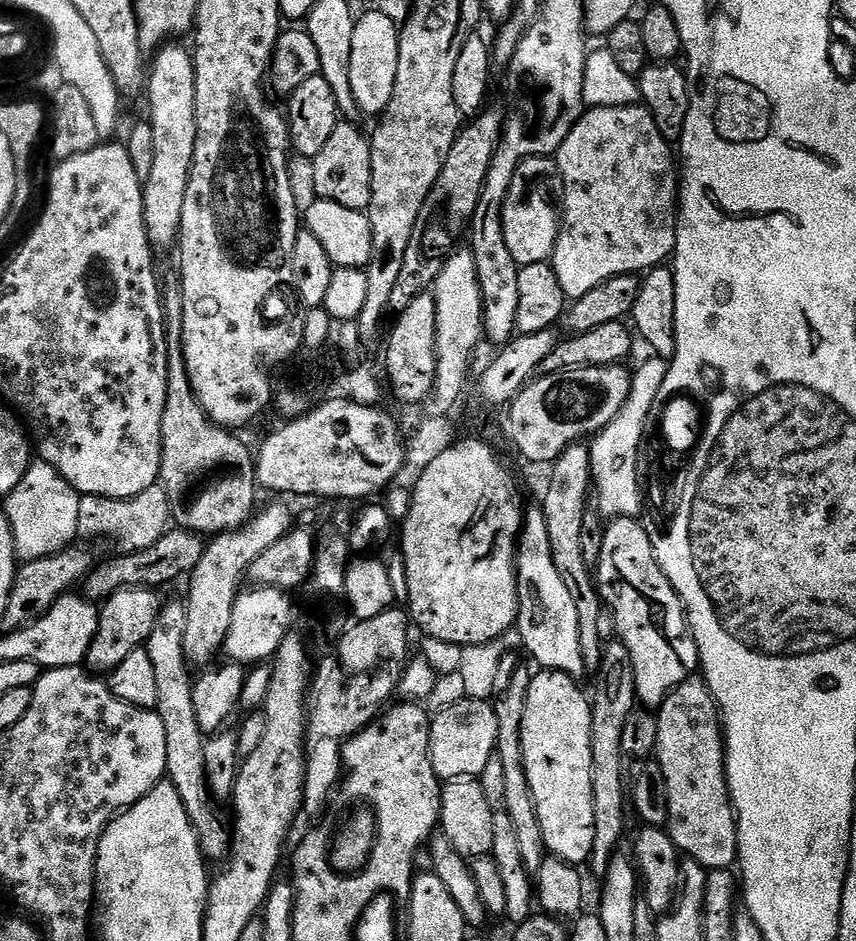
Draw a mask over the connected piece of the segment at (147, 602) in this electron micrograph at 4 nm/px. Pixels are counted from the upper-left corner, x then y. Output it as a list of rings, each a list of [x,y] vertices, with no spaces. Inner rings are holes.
[[[123,588],[99,605],[98,634],[88,651],[87,667],[96,674],[111,674],[134,650],[145,647],[162,607],[161,593],[151,588]]]

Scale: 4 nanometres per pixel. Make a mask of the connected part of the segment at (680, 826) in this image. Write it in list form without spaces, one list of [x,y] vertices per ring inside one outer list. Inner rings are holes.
[[[699,675],[673,688],[655,713],[658,722],[658,742],[654,757],[664,775],[668,795],[668,823],[666,831],[676,847],[687,859],[696,860],[709,870],[731,869],[738,860],[738,834],[732,798],[728,795],[728,776],[724,772],[724,733],[716,702],[712,699],[708,683]]]

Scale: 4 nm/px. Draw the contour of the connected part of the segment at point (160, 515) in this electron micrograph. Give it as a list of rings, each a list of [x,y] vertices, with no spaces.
[[[157,483],[133,499],[102,498],[100,495],[80,497],[78,534],[83,538],[104,538],[118,542],[125,553],[141,552],[154,546],[169,531],[172,507],[166,487]]]

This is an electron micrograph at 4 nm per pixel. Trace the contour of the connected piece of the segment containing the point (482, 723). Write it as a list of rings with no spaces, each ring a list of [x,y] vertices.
[[[460,698],[457,704],[442,709],[431,721],[428,747],[437,776],[444,782],[459,776],[480,777],[495,753],[497,738],[496,709],[491,703]]]

